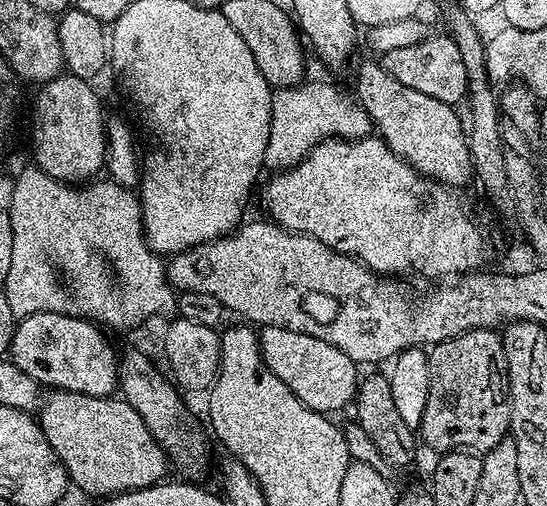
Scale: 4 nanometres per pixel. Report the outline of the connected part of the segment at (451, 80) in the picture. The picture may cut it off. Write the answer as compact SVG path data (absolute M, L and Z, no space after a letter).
M432 33L416 45L386 52L382 55L382 62L386 73L398 77L402 85L410 85L410 89L418 89L418 93L426 93L430 97L438 97L438 101L443 103L460 105L468 95L466 61L462 61L462 53L458 53L458 45L451 34L443 34Z

